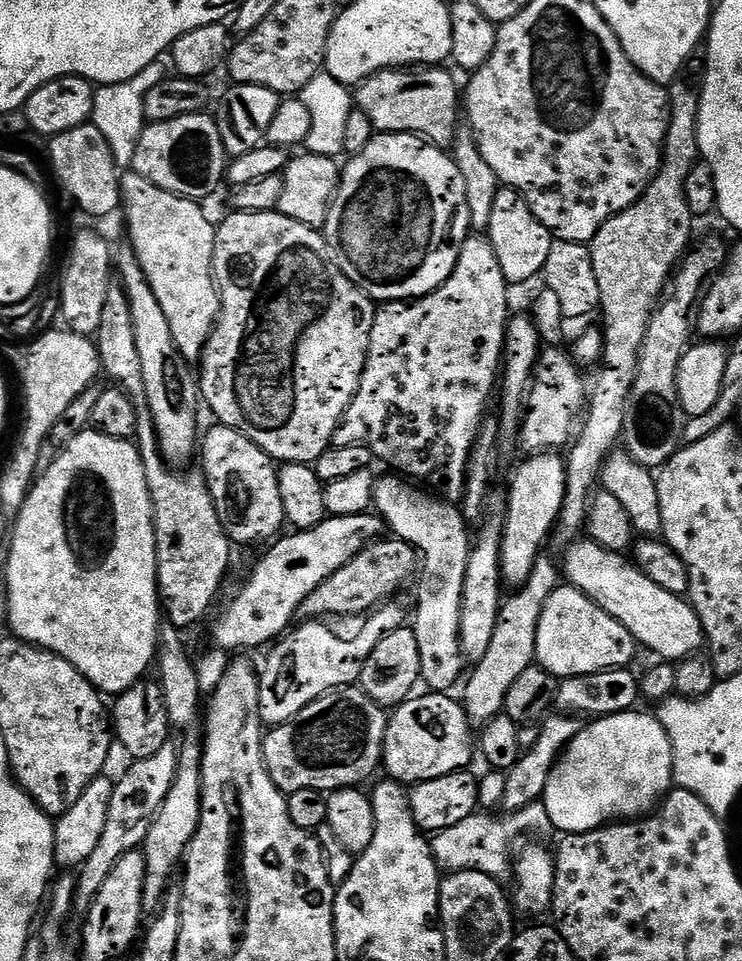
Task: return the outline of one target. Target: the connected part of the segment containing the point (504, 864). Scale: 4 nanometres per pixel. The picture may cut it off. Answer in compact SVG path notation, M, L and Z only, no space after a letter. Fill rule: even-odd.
M542 800L531 803L530 806L514 813L500 816L490 812L475 812L470 818L464 818L455 826L443 828L435 833L430 840L432 856L436 866L441 871L484 873L496 879L505 879L511 871L509 854L515 842L522 837L548 838L553 835L555 828L550 822L550 816ZM508 854L508 857L506 858Z

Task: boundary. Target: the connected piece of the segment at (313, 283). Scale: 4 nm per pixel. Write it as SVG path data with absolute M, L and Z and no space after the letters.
M278 210L271 212L237 212L233 211L232 216L228 216L224 221L219 221L216 229L216 245L214 246L214 258L212 259L212 275L216 281L216 291L220 293L220 315L216 317L215 325L210 334L210 338L206 342L204 347L204 353L200 355L198 361L198 391L202 397L203 403L208 403L210 411L216 415L215 419L219 423L235 428L242 434L246 434L246 438L250 438L257 444L259 448L266 453L267 456L271 456L273 461L283 462L285 464L310 464L315 465L316 460L323 454L323 452L332 444L332 436L336 432L337 426L340 424L340 419L344 416L344 411L350 406L350 402L354 398L354 394L358 390L360 385L360 379L364 373L364 367L366 366L366 358L368 357L368 347L370 346L370 334L372 333L372 327L374 326L374 318L376 317L378 308L374 303L371 296L368 296L360 289L360 287L354 282L350 282L350 278L346 278L346 274L342 274L342 270L335 267L325 253L328 252L328 241L324 239L323 235L317 229L306 226L302 222L294 222L290 218L286 218Z

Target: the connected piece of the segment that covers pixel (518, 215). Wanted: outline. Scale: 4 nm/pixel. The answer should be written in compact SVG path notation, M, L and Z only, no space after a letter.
M501 187L500 193L494 198L494 211L490 214L486 235L509 285L524 284L543 273L554 239L552 229L538 222L522 193L515 192L513 188Z

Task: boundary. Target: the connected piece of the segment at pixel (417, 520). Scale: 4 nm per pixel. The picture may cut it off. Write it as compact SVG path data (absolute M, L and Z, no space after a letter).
M396 474L380 476L376 482L374 508L390 529L391 535L404 540L422 557L420 589L416 592L416 624L420 655L420 679L431 691L441 694L460 676L464 660L460 654L460 606L462 582L470 551L470 532L461 509Z

